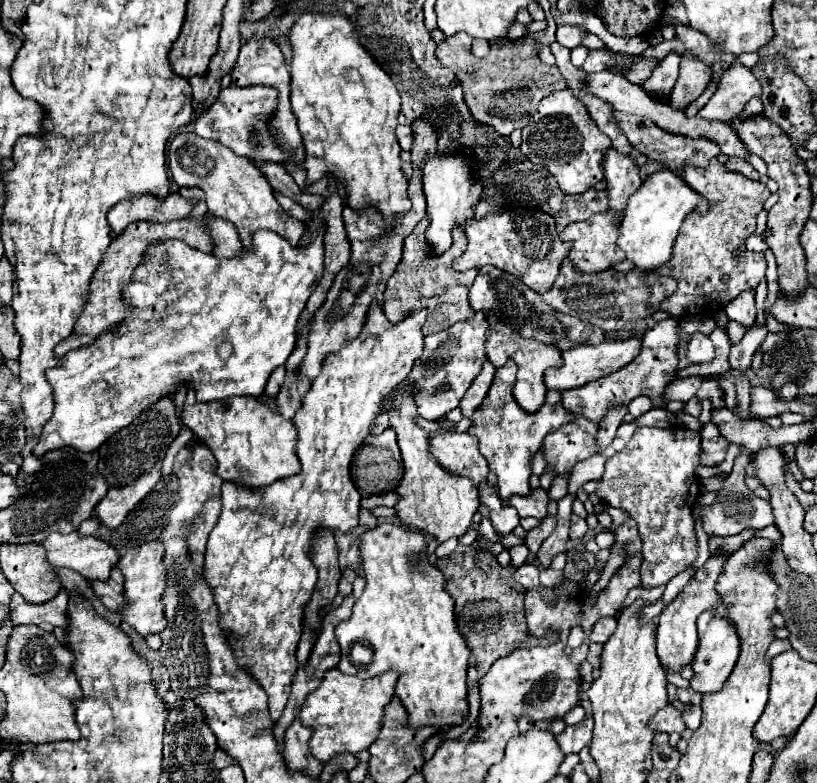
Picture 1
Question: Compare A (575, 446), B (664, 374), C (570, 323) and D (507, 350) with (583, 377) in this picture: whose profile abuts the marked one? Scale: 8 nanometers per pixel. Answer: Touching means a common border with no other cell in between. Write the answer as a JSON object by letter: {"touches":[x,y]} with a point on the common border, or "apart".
{"A":"apart","B":{"touches":[608,374]},"C":{"touches":[582,344]},"D":{"touches":[550,368]}}

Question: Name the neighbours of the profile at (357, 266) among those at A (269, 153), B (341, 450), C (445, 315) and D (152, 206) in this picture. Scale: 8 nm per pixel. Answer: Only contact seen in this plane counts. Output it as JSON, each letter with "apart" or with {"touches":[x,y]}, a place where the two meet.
{"A":"apart","B":{"touches":[348,342]},"C":{"touches":[398,264]},"D":"apart"}

